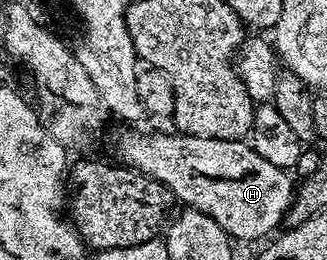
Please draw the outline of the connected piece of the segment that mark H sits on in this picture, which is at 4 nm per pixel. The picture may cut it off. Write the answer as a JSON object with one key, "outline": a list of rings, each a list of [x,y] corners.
{"outline":[[[126,132],[114,140],[117,159],[125,167],[156,178],[156,182],[173,194],[175,201],[182,203],[183,200],[186,208],[208,214],[235,241],[269,237],[275,231],[273,228],[285,221],[296,191],[295,185],[290,185],[286,177],[289,175],[283,169],[272,166],[272,162],[264,162],[264,158],[260,158],[245,139],[173,135],[166,132]]]}

